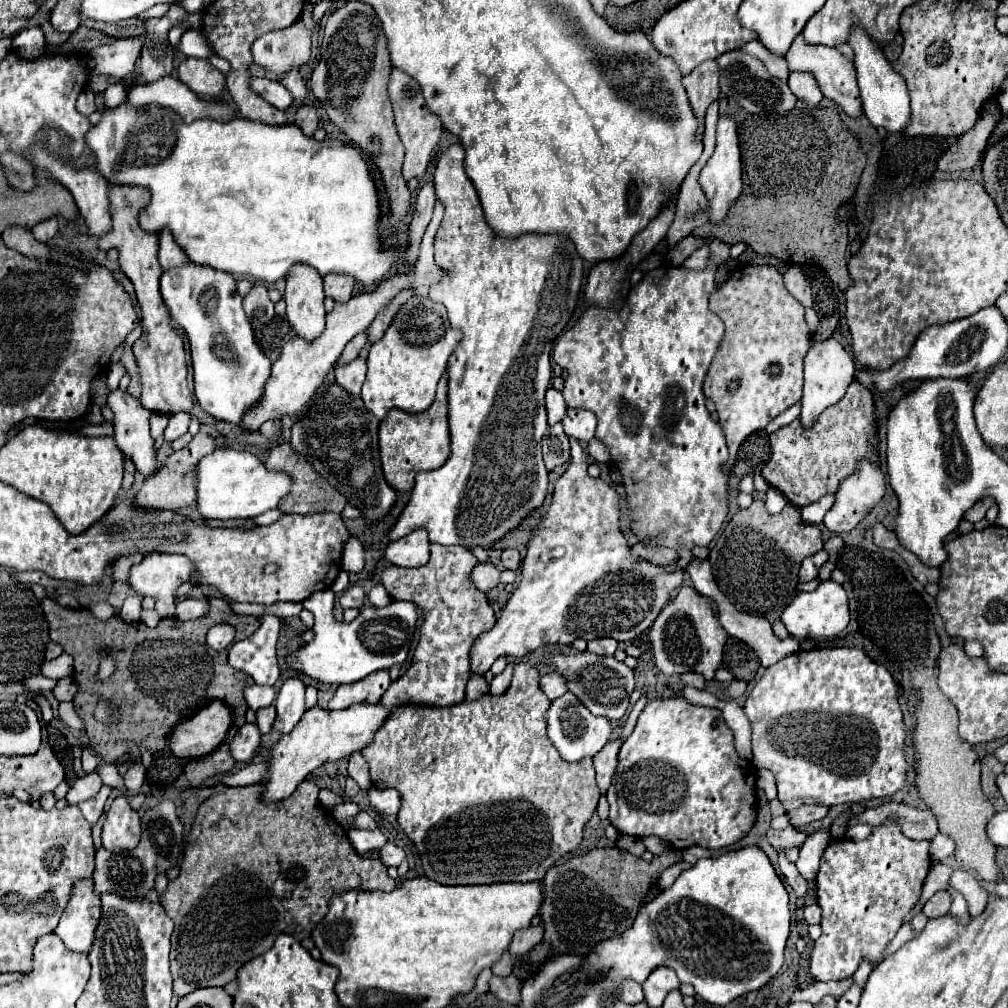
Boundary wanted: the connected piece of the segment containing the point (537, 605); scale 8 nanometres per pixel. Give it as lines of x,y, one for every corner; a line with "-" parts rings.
571,438
571,462
565,474
557,480
553,502
543,512
541,524
529,540
519,586
507,600
507,606
503,608
495,626
489,632
477,636
477,642
473,642
469,656
471,676
483,676
501,656
523,658
525,654
531,654
545,644
567,646
575,638
589,640
603,636
615,638
617,642
631,642
645,634
663,606
669,602
671,590
683,584
685,572
675,570
673,574
667,574
661,566
649,564
645,560
633,560
629,566
625,566
625,556
629,556
629,546
627,532
623,534
619,526
619,496
607,482
587,474
587,454
577,444
577,440

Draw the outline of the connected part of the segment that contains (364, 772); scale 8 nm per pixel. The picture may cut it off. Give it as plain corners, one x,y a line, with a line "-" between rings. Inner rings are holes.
353,752
349,756
349,776
363,788
367,790
371,786
371,780
369,780
369,768
367,768
367,762
365,758
361,756
361,752

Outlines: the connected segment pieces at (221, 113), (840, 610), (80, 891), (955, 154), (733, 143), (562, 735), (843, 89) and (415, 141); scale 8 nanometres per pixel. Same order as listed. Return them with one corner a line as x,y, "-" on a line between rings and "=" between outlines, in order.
165,76
151,84
139,84
131,90
129,100
135,106
143,104
161,104
173,108
177,114
185,118
185,122
193,122
193,118
215,118
215,120
233,120
233,112
225,102
217,100
201,100
193,94
181,80
173,76
=
829,578
821,582
813,592
799,592
781,614
781,620
789,630
789,634
797,640
839,636
849,624
849,602
847,602
845,588
=
81,878
73,886
73,894
65,906
65,912
55,928
55,934
65,942
69,950
89,954
95,928
101,918
101,902
93,892
93,878
=
999,108
993,114
989,112
981,114
969,132
965,132
953,144
949,144
949,148
941,154
937,168
941,172
957,172
957,170
971,170
973,166
977,166
983,158
987,140
999,118
1001,118
=
719,118
717,124
717,148
715,154
709,158
709,162
703,166
699,174
699,184
705,192
705,198
709,202
709,222
713,226
725,222
729,216
731,206
739,200
743,192
743,170
741,170
741,150
739,150
739,140
737,140
737,124
733,118
=
571,692
563,694
559,700
551,702
551,708
549,708
549,738
553,742
553,746
559,750
561,758
567,760
567,762
579,762
581,758
587,758
587,756
595,756
609,740
611,736
611,722
601,718
601,716
593,716
=
799,36
791,44
785,60
787,60
791,72
809,72
809,74
813,74
817,84
819,84
819,88
821,88
821,92
823,92
823,96
833,100
835,104
839,104
849,116
859,118
863,114
863,106
861,106
861,98
859,98
859,88
857,88
855,64
851,60
847,60
837,48
807,46
803,36
=
393,68
391,72
391,82
389,82
389,98
393,104
393,114
395,114
395,126
397,126
397,134
405,146
405,164
403,164
403,178
411,180
411,178
423,178
427,172
427,166
431,162
431,154
433,148
437,146
443,126
439,116
435,116
427,106
425,106
425,98
423,92
417,84
415,78
411,78
409,74

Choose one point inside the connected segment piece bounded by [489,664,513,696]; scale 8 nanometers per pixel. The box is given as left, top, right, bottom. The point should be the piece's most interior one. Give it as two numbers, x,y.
499,685

